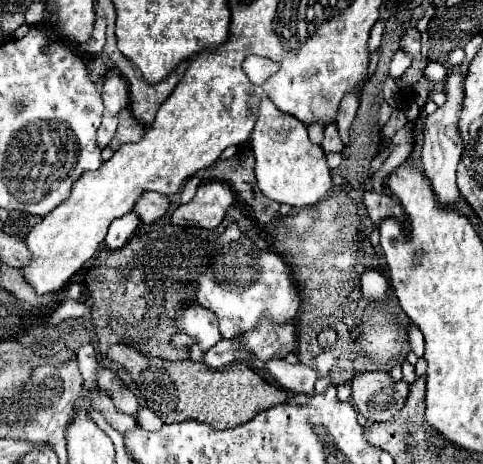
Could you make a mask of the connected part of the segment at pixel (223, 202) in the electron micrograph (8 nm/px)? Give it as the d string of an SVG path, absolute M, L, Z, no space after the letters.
M205 180L189 204L179 206L171 222L177 226L197 226L213 230L225 218L225 210L235 202L235 192L229 184L219 180Z

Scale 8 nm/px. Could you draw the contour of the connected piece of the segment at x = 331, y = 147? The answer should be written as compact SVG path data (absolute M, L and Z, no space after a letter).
M331 126L331 128L325 128L325 140L321 144L323 152L329 154L329 152L341 152L343 150L343 142L337 134L337 126Z

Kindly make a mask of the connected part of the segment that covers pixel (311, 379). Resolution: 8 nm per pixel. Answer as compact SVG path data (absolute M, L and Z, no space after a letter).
M273 358L265 364L271 376L285 388L295 394L313 394L313 384L317 380L317 372L305 364L287 364L283 358Z

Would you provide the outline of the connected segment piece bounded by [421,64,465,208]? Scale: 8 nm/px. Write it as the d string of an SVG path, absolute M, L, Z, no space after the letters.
M447 64L447 82L445 82L445 104L439 106L433 114L429 114L425 118L425 128L423 128L423 170L427 174L427 178L433 184L433 190L439 198L439 202L443 206L453 206L455 200L459 198L459 190L457 190L457 182L455 182L455 168L459 164L461 152L463 152L463 140L459 136L459 116L461 116L461 108L463 108L463 98L465 98L465 90L463 90L463 74L461 74L461 66L459 64Z

